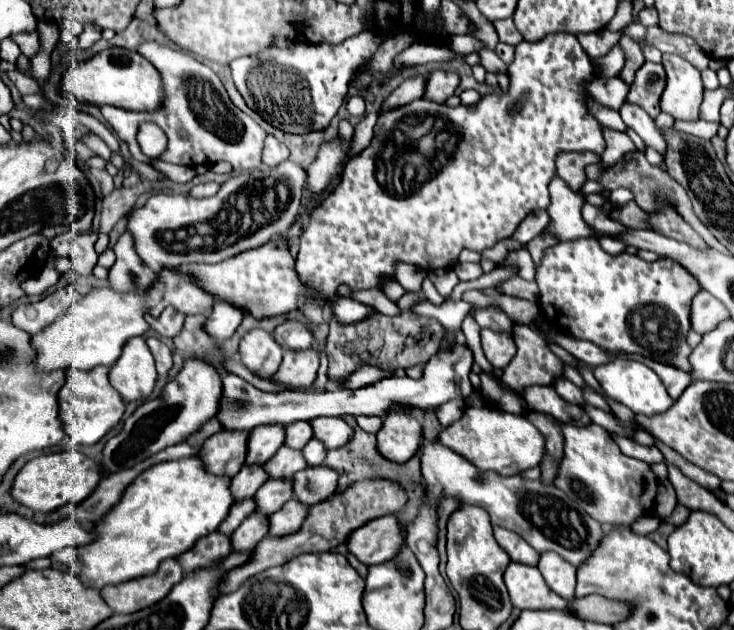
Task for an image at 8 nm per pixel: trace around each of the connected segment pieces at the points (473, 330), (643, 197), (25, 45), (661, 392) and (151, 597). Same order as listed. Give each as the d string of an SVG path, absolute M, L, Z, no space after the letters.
M471 314L463 320L463 334L467 338L467 346L469 350L473 352L473 360L475 364L485 372L489 372L491 376L494 376L492 365L487 362L487 358L483 356L483 348L481 348L481 342L479 342L479 324L475 324L475 320L471 318Z
M633 150L633 152L625 154L625 156L623 156L619 162L615 162L613 166L601 168L601 174L599 174L599 180L597 180L597 182L599 182L603 188L607 188L607 190L615 190L615 188L621 188L621 186L631 188L633 194L635 194L635 202L637 202L643 210L647 210L647 212L653 212L653 210L655 210L653 194L661 194L661 196L669 198L669 200L675 204L677 212L679 212L699 234L703 232L703 230L701 230L701 224L699 224L699 218L693 214L691 202L687 200L687 194L683 192L683 188L681 188L665 170L653 168L653 166L647 162L647 158L645 158L645 154L643 154L641 150Z
M31 32L31 34L19 34L19 36L13 36L13 40L19 44L21 52L31 58L35 54L41 52L41 40L39 40L39 34L37 32Z
M615 360L615 362L609 362L609 364L597 366L593 372L595 372L595 378L597 378L597 382L601 384L603 392L605 392L611 400L615 400L615 402L627 406L627 408L633 410L635 414L653 416L653 414L665 412L665 410L671 408L671 404L673 404L673 398L667 394L667 390L665 390L665 386L663 386L663 382L659 380L659 376L657 376L651 368L647 368L645 364L641 364L641 362Z
M165 560L155 574L129 580L127 584L103 588L101 596L113 614L133 614L163 600L171 588L181 582L181 578L183 570L179 564L175 564L175 560Z

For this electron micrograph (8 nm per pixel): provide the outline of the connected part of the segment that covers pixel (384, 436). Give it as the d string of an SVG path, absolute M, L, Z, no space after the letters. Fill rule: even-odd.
M389 412L383 428L377 432L379 452L393 462L407 462L421 446L423 426L409 412Z

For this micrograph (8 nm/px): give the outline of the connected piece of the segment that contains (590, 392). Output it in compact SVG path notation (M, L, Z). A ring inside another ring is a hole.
M584 386L582 388L582 393L587 404L600 408L608 413L612 413L612 410L607 404L606 400L590 386Z

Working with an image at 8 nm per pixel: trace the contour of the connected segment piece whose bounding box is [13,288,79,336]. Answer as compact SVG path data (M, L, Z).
M61 288L39 302L19 304L13 312L13 324L33 336L35 332L41 332L45 326L53 324L63 312L67 312L67 308L77 302L77 296L79 294L75 288Z

